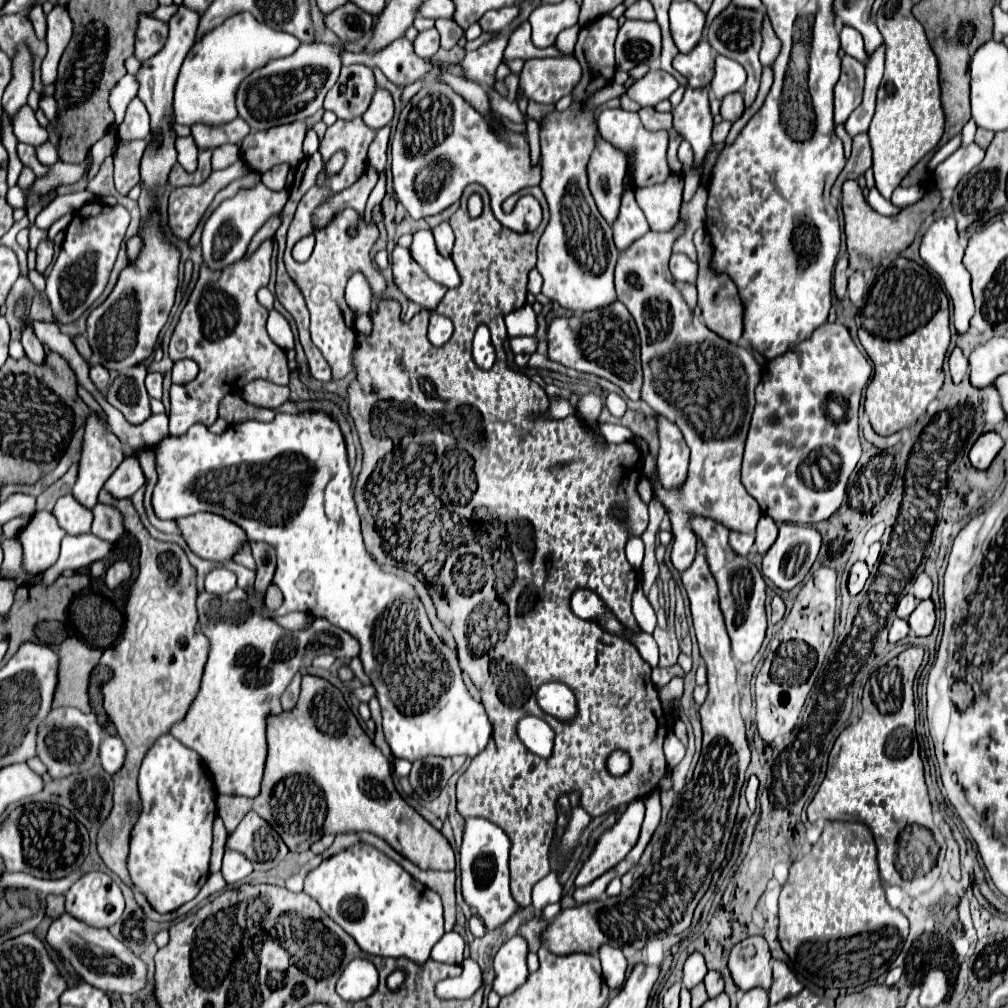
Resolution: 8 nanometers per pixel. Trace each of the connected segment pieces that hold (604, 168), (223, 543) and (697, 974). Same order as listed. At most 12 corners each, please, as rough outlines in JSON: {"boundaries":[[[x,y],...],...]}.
{"boundaries":[[[598,136],[588,164],[596,206],[608,224],[618,216],[624,154]],[[210,512],[178,518],[190,550],[230,560],[246,540],[240,526]],[[692,952],[684,962],[684,986],[692,990],[704,980],[704,956]]]}

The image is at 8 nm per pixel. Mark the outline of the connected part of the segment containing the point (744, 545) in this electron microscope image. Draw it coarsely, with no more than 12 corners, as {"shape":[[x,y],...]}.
{"shape":[[730,532],[730,546],[742,558],[754,544],[752,534]]}

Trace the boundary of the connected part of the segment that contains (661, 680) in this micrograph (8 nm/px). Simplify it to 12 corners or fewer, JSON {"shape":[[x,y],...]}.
{"shape":[[678,666],[652,668],[656,686],[668,684],[674,676],[684,676]]}

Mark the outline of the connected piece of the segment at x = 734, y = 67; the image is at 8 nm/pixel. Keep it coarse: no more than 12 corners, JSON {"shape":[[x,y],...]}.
{"shape":[[716,56],[716,74],[709,97],[722,100],[740,92],[746,70]]}

